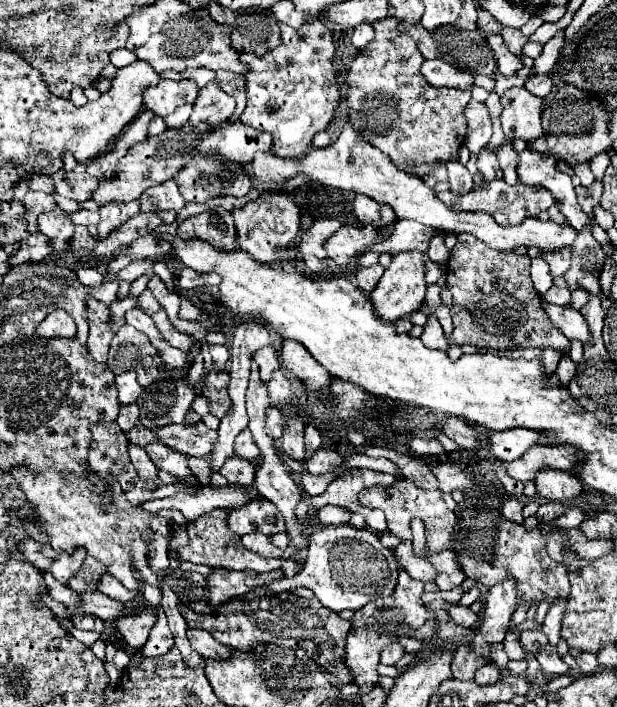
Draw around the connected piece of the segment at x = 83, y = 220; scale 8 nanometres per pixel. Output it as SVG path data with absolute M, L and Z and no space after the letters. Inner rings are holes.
M80 209L80 211L74 211L74 213L66 213L70 217L70 221L74 225L84 225L84 227L90 227L90 225L96 225L100 215L96 211L86 211L86 209Z

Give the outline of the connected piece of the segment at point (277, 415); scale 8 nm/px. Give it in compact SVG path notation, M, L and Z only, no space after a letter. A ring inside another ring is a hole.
M268 407L268 415L266 415L266 421L268 421L268 433L278 439L282 435L282 425L284 425L284 415L278 407Z

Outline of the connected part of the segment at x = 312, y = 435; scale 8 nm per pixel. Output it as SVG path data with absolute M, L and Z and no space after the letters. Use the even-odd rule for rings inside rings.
M306 427L306 451L314 453L322 447L322 437L314 427Z

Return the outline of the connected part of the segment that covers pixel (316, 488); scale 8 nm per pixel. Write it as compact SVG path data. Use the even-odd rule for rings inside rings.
M304 473L302 475L302 487L304 487L304 493L308 493L308 495L320 495L324 489L326 489L326 485L330 483L330 481L334 481L334 479L338 479L338 475L336 473L328 473L328 475L310 475L310 473Z

